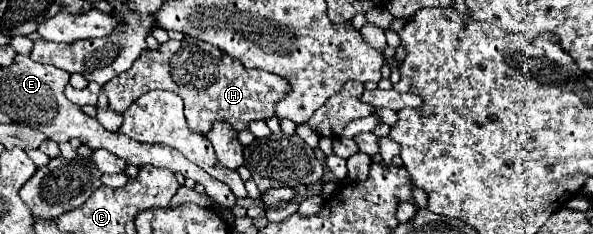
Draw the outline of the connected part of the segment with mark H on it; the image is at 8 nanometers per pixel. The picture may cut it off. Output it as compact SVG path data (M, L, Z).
M193 37L161 43L157 51L145 49L131 69L103 85L109 107L115 113L123 113L139 95L151 89L177 93L185 103L189 129L201 135L207 135L215 121L225 121L235 131L247 129L247 125L255 119L267 121L275 117L277 101L289 93L287 79L277 79L277 75L261 69L245 69L231 55L225 55L217 47Z

